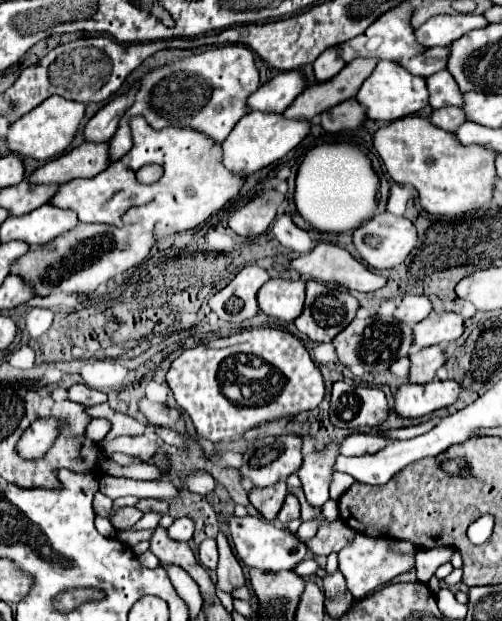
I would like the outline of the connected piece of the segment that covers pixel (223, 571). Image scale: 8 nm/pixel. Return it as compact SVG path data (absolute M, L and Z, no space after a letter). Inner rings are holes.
M218 533L216 541L218 541L218 551L220 551L220 561L218 561L218 569L216 569L216 573L218 573L216 587L220 591L232 595L234 589L246 585L246 579L244 579L242 567L240 567L238 559L234 557L224 533Z

